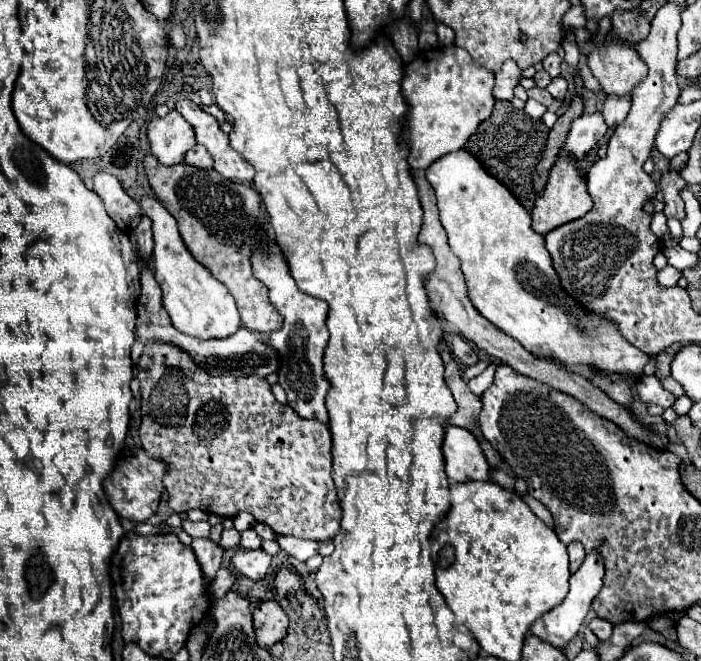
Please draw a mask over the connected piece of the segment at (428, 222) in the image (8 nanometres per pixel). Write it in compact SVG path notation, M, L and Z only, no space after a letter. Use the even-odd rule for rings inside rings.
M413 176L415 184L417 184L417 190L419 190L419 200L421 200L421 206L425 210L423 214L423 226L421 226L421 232L419 232L419 238L417 242L419 244L425 244L431 248L433 256L435 256L435 270L425 278L425 290L427 290L427 296L429 296L429 302L431 306L443 314L443 318L459 332L463 334L469 342L473 342L479 350L483 350L487 356L491 358L497 358L501 360L503 364L511 366L515 372L523 374L523 376L529 376L533 380L539 380L555 390L561 390L573 398L577 398L579 402L583 402L587 408L591 408L595 414L615 422L617 426L621 426L631 438L637 438L641 442L647 442L647 444L655 444L659 450L665 450L667 448L667 438L665 436L657 436L651 428L643 426L641 422L637 422L637 418L633 414L629 414L623 406L615 404L609 396L605 396L599 388L595 388L587 378L583 378L581 374L575 374L575 372L569 372L567 368L563 368L561 364L555 364L553 360L545 360L545 358L537 358L533 354L529 354L517 340L509 338L507 334L503 334L501 330L497 330L491 322L487 322L481 314L477 314L477 310L473 308L473 304L469 302L467 298L467 288L465 288L465 280L461 276L461 270L459 270L459 258L451 252L451 246L447 242L447 234L445 234L445 228L441 226L441 220L439 220L439 210L437 210L437 202L435 202L435 194L433 194L433 188L429 186L429 182L425 178L417 178Z

